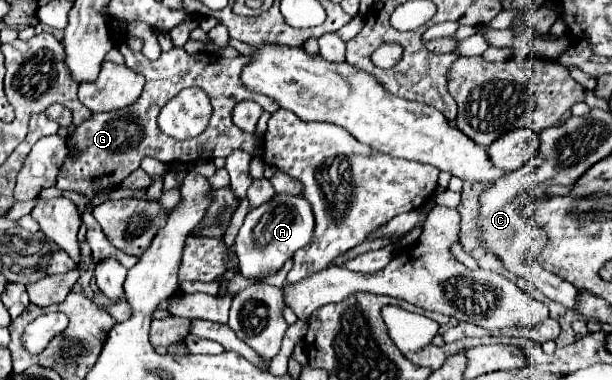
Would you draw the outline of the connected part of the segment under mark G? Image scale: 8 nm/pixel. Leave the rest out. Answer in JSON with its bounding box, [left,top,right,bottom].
[57,35,279,269]

